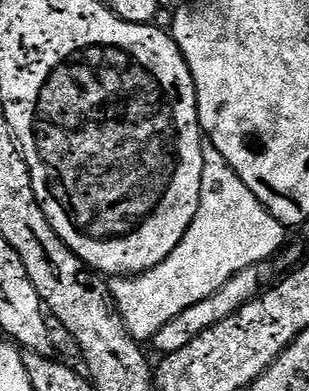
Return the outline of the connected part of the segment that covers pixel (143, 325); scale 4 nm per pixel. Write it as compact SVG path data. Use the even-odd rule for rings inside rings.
M205 142L202 146L202 154L204 155L204 169L202 170L202 190L200 191L200 205L198 206L198 214L194 218L194 222L186 230L186 234L182 238L182 242L177 246L169 256L164 259L158 266L154 266L149 272L142 273L141 276L131 278L116 278L111 281L110 291L112 299L116 305L116 311L122 314L122 318L126 322L128 332L137 340L137 342L151 341L154 334L158 334L158 330L162 330L162 326L166 326L166 322L170 322L170 318L178 318L178 314L182 314L182 310L186 310L190 306L194 306L194 302L202 302L202 298L210 298L210 294L214 294L220 288L223 288L234 274L238 274L247 268L255 268L263 265L263 260L268 260L280 247L284 244L285 225L275 220L269 212L262 206L262 202L258 202L258 198L244 185L242 178L238 178L238 174L226 162L226 158L222 158L222 154L218 154L218 150L211 142Z

